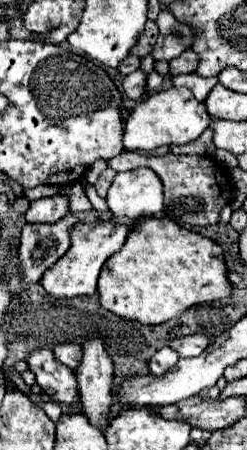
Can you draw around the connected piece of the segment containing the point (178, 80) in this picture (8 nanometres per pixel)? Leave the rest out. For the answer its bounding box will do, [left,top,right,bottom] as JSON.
[173,73,219,101]

